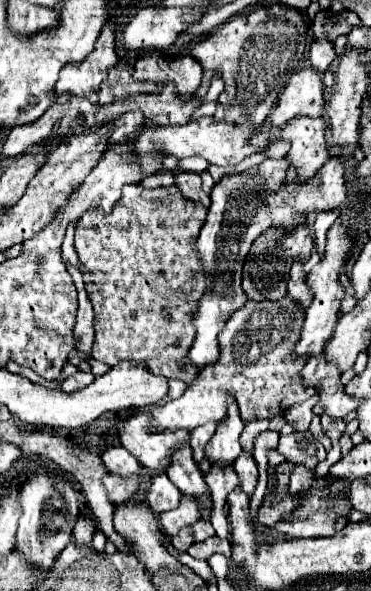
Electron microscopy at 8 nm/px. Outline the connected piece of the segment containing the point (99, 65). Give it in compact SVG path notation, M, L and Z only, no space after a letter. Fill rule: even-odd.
M104 27L100 33L94 51L80 65L66 65L60 73L54 93L70 93L74 97L84 97L92 103L98 101L98 87L106 79L110 67L118 63L114 53L114 33L112 27Z

